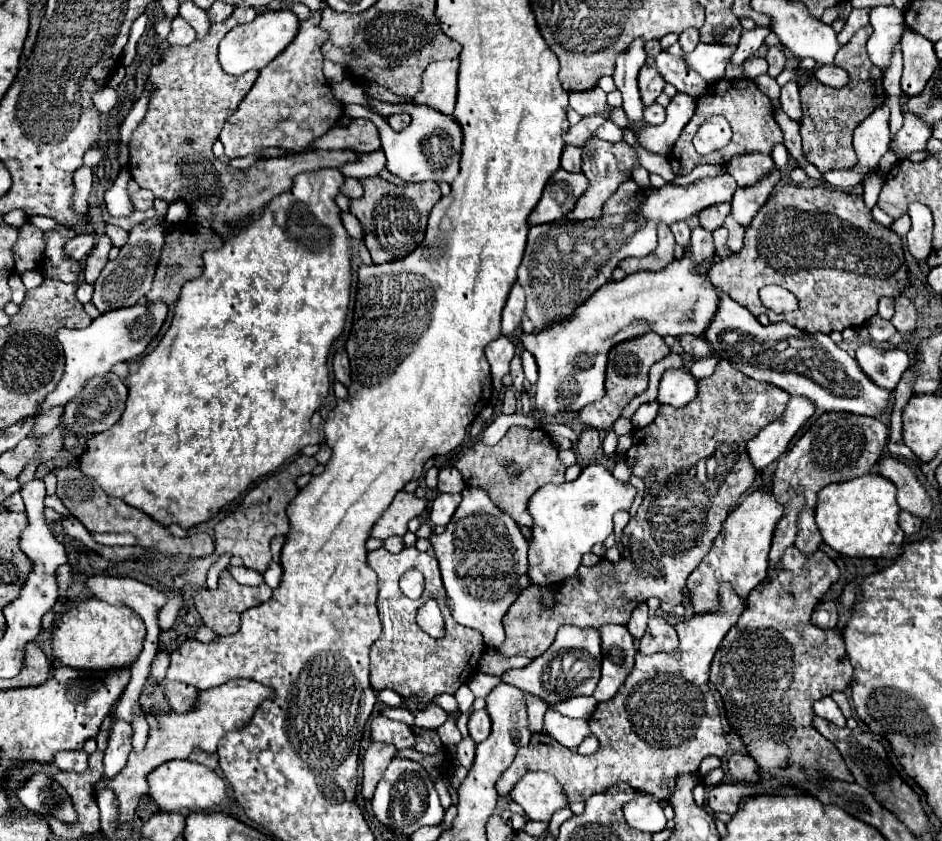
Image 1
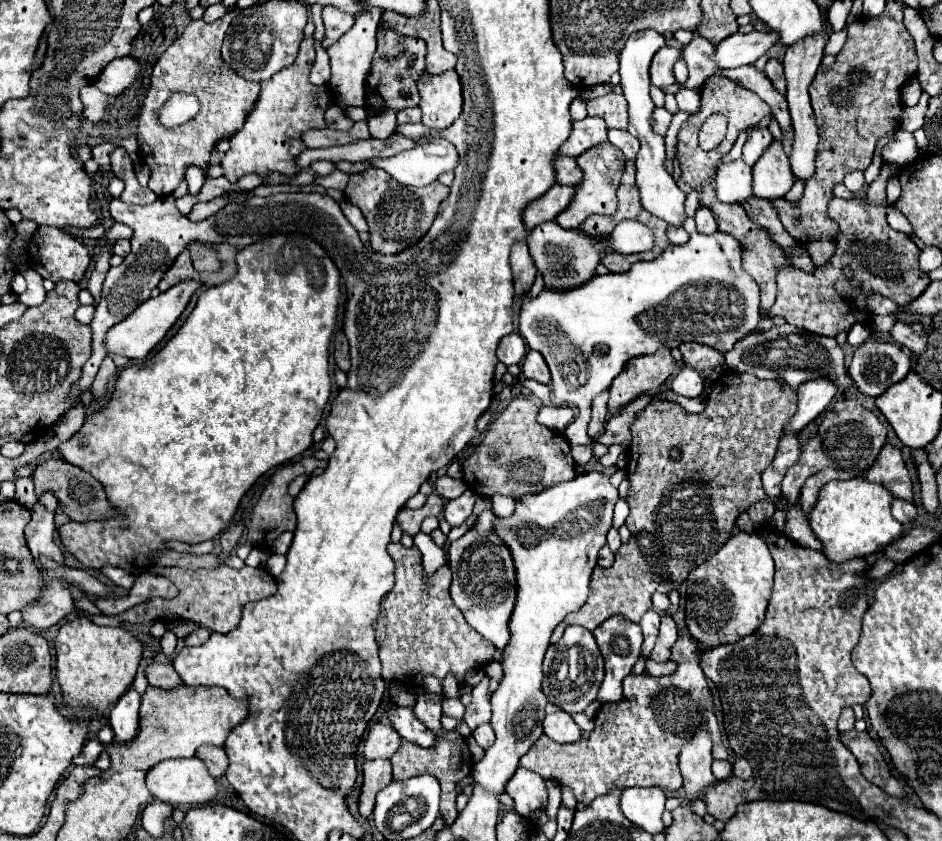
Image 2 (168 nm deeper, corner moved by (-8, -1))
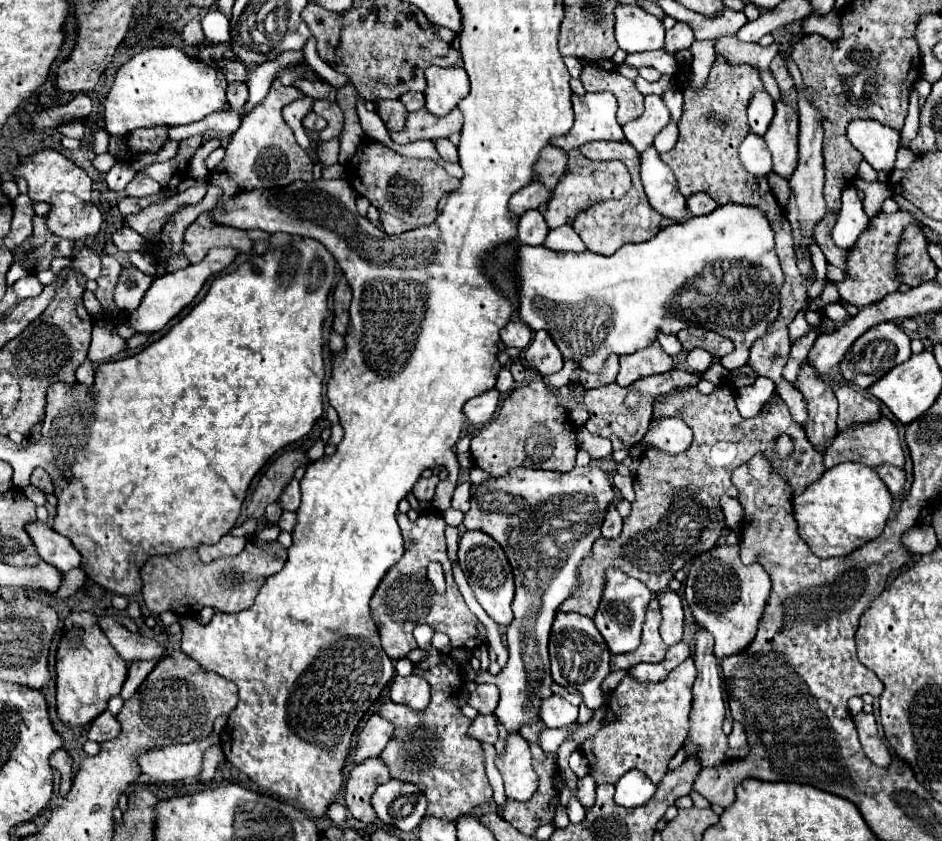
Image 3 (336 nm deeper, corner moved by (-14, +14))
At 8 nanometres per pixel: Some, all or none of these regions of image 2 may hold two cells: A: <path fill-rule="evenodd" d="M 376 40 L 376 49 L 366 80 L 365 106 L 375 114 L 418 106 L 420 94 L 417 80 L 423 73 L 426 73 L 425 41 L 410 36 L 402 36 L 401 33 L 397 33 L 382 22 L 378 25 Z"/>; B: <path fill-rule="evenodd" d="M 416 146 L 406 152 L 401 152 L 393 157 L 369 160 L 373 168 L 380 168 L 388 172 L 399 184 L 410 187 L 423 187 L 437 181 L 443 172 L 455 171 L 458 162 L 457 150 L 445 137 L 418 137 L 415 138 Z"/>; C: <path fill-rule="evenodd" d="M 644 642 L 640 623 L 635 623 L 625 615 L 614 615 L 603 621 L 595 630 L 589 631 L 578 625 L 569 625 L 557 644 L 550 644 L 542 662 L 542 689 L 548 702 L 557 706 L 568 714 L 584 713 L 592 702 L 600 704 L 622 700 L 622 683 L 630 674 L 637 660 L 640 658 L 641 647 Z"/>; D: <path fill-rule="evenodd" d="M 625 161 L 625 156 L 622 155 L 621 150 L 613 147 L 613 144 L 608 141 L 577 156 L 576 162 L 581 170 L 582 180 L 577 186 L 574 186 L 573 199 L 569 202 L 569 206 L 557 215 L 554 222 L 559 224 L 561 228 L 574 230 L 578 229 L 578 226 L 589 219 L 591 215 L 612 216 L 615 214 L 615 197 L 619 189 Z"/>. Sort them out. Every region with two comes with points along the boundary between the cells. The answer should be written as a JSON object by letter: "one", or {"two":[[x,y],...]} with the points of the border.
{"A":"one","B":"one","C":{"two":[[592,631],[591,633],[603,660],[603,678],[595,696],[596,700]]},"D":"one"}

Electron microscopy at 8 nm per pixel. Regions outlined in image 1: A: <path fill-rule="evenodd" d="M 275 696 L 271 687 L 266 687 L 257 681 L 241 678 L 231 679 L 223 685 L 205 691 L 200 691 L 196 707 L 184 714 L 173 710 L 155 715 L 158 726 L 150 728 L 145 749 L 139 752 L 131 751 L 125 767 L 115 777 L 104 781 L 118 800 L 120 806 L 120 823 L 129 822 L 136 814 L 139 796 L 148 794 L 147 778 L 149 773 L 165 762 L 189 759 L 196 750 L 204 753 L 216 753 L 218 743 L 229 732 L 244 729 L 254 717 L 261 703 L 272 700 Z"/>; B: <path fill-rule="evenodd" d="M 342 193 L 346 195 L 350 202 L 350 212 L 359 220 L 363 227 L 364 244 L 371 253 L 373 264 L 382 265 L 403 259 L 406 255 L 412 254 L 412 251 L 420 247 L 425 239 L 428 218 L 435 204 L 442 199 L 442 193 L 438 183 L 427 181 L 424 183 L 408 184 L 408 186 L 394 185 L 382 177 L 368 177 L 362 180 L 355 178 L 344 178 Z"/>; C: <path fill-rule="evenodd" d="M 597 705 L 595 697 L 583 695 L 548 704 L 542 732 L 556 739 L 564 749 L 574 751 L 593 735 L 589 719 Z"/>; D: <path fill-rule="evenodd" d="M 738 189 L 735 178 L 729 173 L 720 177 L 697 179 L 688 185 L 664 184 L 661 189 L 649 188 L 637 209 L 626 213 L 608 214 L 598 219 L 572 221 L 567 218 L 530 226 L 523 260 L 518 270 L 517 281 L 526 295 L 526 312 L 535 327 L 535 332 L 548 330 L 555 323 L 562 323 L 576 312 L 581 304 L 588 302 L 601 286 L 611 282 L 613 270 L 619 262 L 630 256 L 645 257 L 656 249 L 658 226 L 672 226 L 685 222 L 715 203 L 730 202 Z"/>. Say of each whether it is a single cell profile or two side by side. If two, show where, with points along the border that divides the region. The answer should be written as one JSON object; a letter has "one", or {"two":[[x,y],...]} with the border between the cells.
{"A":"one","B":{"two":[[360,180],[363,194],[359,198],[351,200]]},"C":{"two":[[549,709],[556,710],[565,716],[581,717],[588,720]]},"D":"one"}

